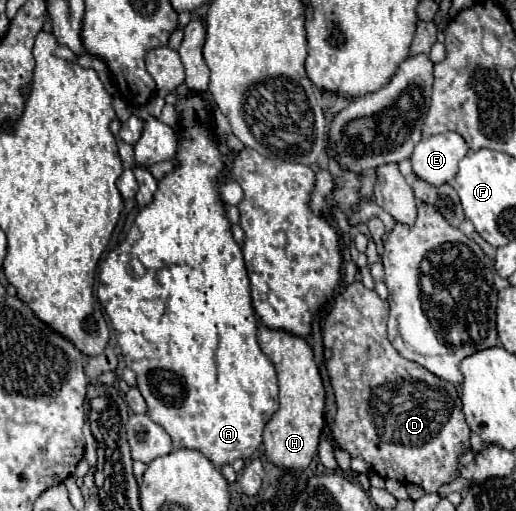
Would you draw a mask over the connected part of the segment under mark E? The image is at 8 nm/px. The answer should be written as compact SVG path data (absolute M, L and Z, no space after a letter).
M456 132L424 136L412 156L412 170L418 178L432 186L442 186L454 180L458 172L458 162L466 156L468 146L464 138Z

